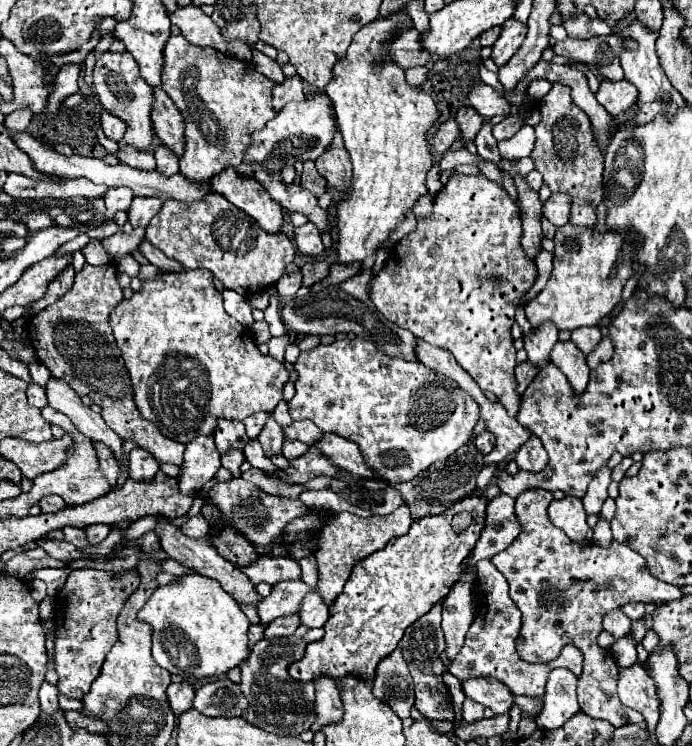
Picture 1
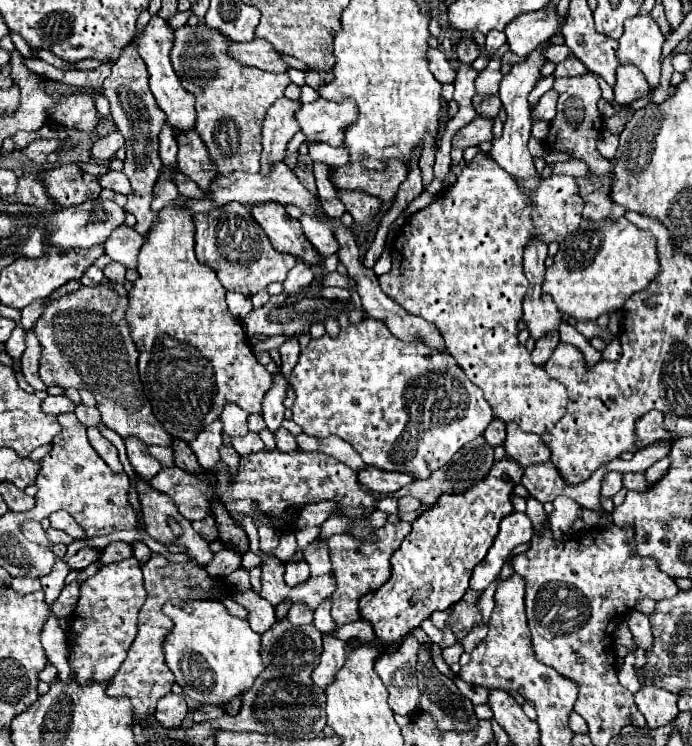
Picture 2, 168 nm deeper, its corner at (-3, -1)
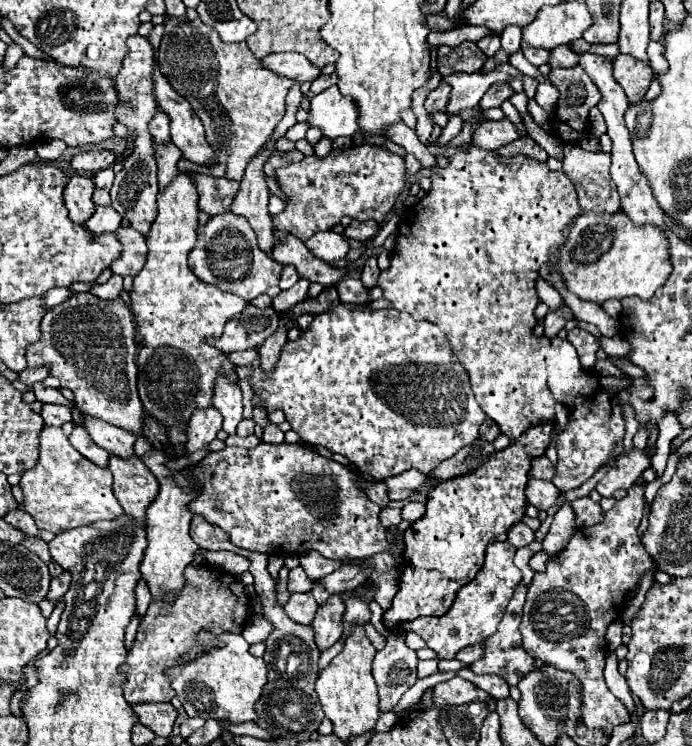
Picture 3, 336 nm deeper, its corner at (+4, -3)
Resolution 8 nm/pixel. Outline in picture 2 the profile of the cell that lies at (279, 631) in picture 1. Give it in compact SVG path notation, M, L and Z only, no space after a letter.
M292 604L290 612L288 612L288 620L294 624L294 626L302 626L302 624L312 624L312 616L314 612L302 604Z

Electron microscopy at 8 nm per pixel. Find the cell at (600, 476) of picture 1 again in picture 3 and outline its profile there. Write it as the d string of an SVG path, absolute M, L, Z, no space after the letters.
M633 448L631 452L623 452L617 460L615 466L597 482L595 490L601 496L611 496L619 488L629 488L635 484L635 480L651 466L651 458L647 456L645 450Z

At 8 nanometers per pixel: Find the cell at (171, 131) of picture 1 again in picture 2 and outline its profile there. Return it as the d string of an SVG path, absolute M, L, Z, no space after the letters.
M174 130L178 140L178 170L194 180L202 190L208 188L216 176L216 168L210 162L208 150L196 130Z

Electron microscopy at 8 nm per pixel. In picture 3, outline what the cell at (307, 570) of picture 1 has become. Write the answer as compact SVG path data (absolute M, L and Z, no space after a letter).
M307 552L307 554L301 556L301 566L303 566L303 570L307 572L307 576L311 580L321 580L323 576L331 574L333 570L337 570L341 566L341 562L327 560L319 552Z

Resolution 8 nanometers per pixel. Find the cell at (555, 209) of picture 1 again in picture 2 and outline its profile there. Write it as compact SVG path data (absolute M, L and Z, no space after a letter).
M478 154L478 156L462 170L462 174L458 176L456 184L444 192L444 196L440 196L438 200L434 200L434 202L432 202L430 206L426 206L424 210L418 210L416 214L408 216L408 222L402 226L402 230L400 230L398 236L394 238L394 246L392 246L392 268L390 268L390 272L378 276L380 288L384 290L384 294L386 294L388 298L392 298L394 302L398 302L398 304L400 304L402 308L406 308L410 314L420 316L420 318L432 322L432 324L440 330L440 334L442 334L442 338L444 338L444 342L446 342L448 352L454 356L454 360L456 360L458 366L464 370L464 374L484 392L484 398L486 398L488 404L492 406L494 414L496 414L500 420L504 420L504 422L516 422L524 432L534 432L534 434L544 434L544 432L548 432L548 430L566 414L566 404L568 404L566 388L564 388L558 380L552 380L542 368L534 366L532 360L530 360L530 352L528 352L526 348L522 348L520 342L518 342L518 328L516 328L516 326L518 326L518 320L522 318L522 298L524 298L524 294L526 294L526 290L528 290L528 280L526 280L524 270L522 270L522 250L524 250L524 246L526 246L526 244L524 244L524 236L526 236L526 238L538 236L538 238L542 238L546 244L550 244L550 242L562 242L570 232L574 232L574 230L580 226L580 222L582 222L582 206L584 206L584 202L582 202L582 198L580 198L580 194L578 194L578 186L576 186L576 182L574 182L572 176L564 176L564 174L558 174L558 176L556 176L556 174L552 174L550 178L544 178L544 180L542 180L542 184L538 186L536 192L532 192L530 196L526 196L526 194L520 190L520 186L514 182L514 178L508 176L496 162L492 162L490 156Z

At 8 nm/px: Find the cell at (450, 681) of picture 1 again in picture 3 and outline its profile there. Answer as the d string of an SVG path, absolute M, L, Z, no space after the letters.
M372 600L371 602L374 603L370 603L369 605L369 608L371 610L370 623L373 624L379 633L387 637L388 632L384 629L384 624L382 622L383 611L381 610L379 604L375 603L375 600Z

